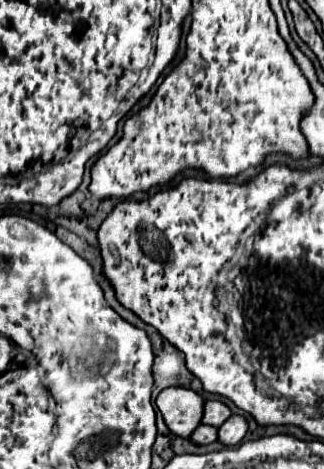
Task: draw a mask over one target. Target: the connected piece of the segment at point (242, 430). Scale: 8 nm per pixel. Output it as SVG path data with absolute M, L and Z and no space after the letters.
M232 415L230 419L226 419L222 423L222 427L218 427L218 441L222 445L228 445L228 447L234 447L242 441L242 437L246 435L246 429L248 429L248 423L244 417L240 415Z

